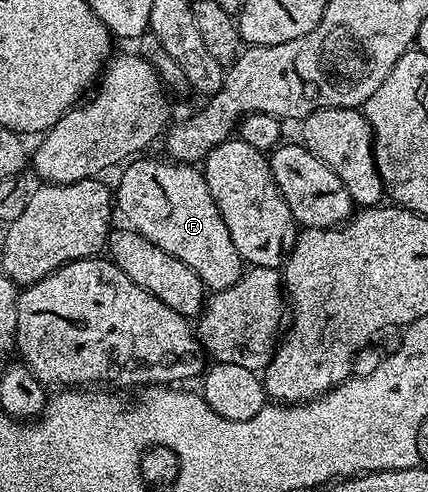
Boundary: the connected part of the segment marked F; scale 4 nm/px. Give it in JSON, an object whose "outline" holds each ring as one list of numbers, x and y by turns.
{"outline":[[142,158,131,159,121,169,118,192,116,188,116,208,130,223,127,225,172,258,180,258,211,293,234,286,244,273,244,261,232,242,232,234,228,234,228,226,224,226,205,175,193,164,179,164,169,158,138,159]]}

